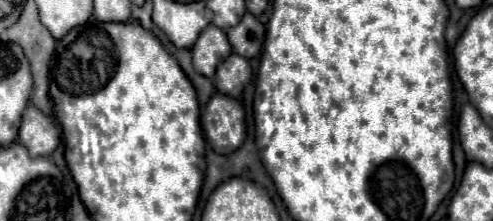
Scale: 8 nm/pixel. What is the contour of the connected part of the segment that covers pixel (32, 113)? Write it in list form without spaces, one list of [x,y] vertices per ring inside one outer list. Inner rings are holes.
[[[29,104],[23,114],[23,126],[19,128],[19,142],[31,156],[51,156],[59,146],[61,136],[57,124],[39,108]]]

